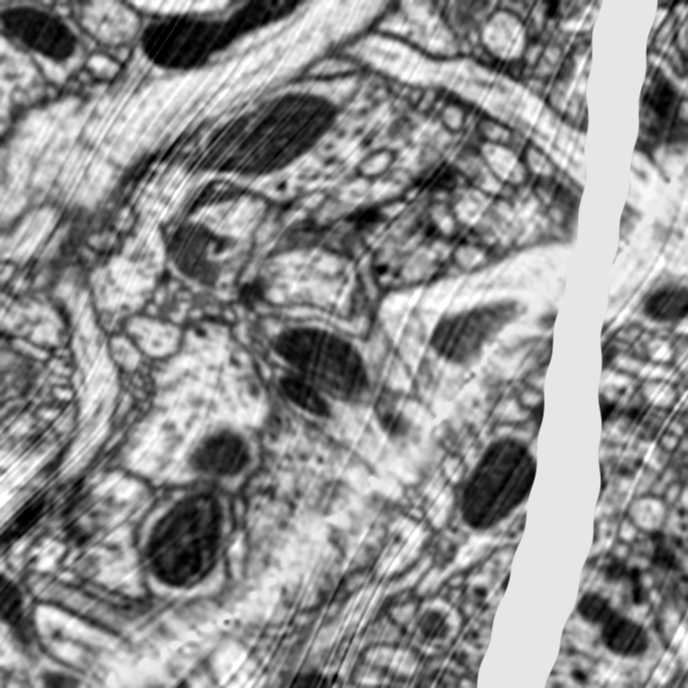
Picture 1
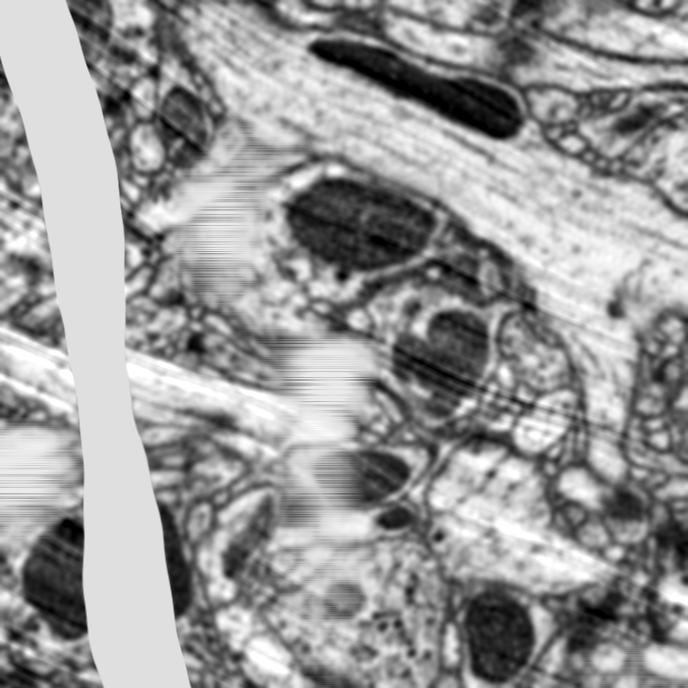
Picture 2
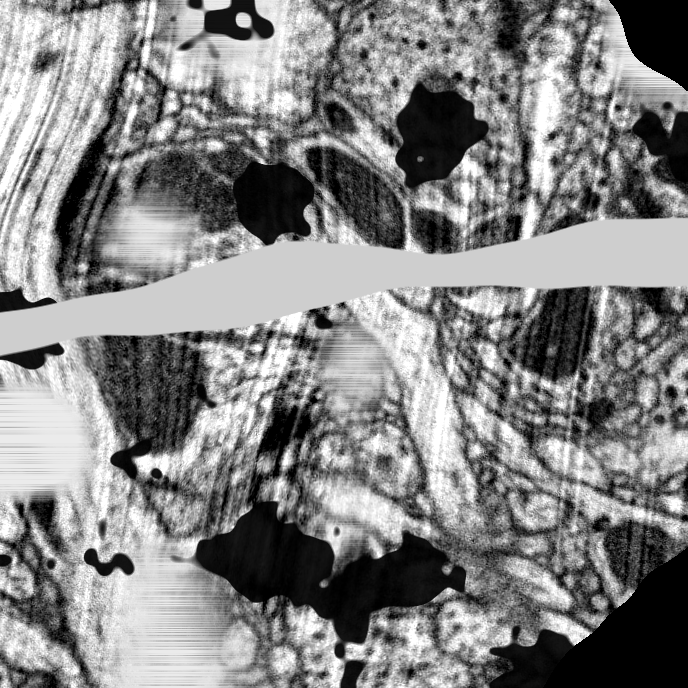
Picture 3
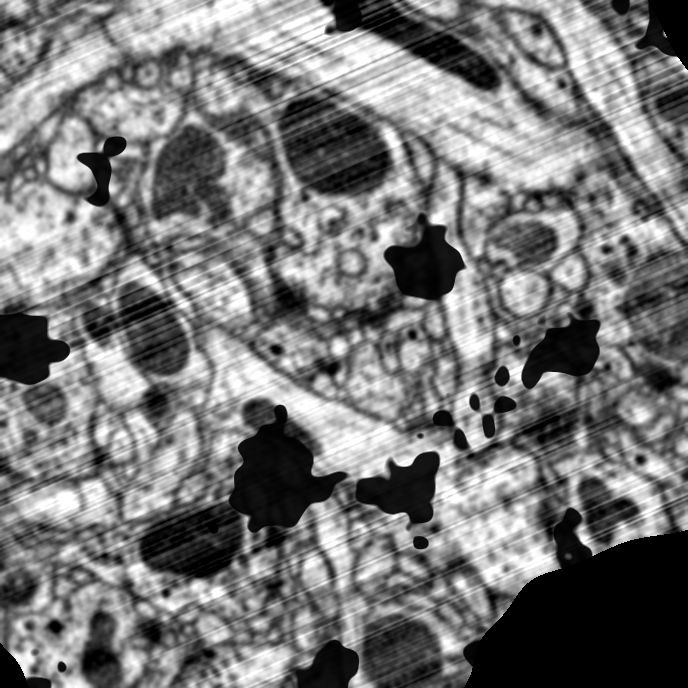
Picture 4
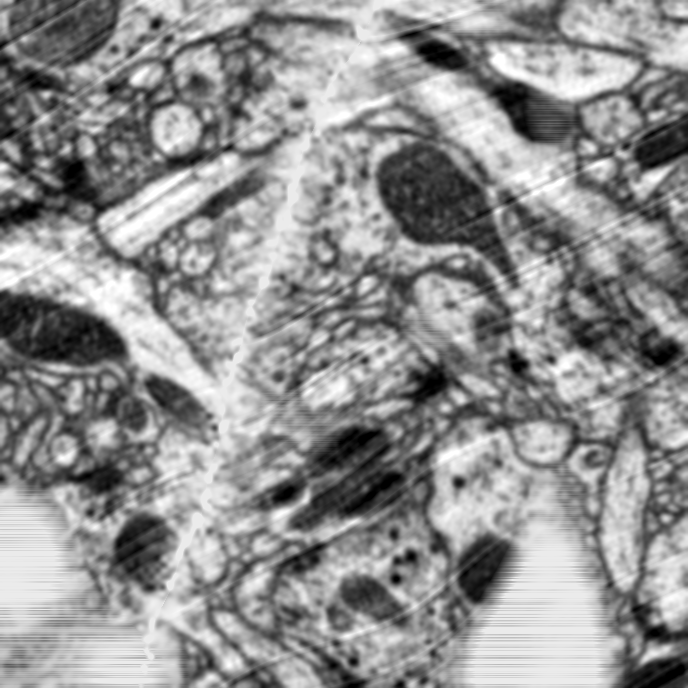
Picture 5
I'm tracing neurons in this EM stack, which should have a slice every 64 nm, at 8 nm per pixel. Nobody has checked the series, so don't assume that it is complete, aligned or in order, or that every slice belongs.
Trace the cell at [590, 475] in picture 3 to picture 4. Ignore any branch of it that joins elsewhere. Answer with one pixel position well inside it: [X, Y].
[314, 578]

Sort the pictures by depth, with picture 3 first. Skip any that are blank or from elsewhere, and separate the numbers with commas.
3, 2, 4, 1, 5

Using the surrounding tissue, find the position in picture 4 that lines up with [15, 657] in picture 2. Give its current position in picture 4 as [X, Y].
[163, 616]

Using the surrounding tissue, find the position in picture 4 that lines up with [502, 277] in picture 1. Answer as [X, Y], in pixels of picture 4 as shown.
[327, 414]

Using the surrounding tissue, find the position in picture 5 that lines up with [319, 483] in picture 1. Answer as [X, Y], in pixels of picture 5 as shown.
[386, 587]

